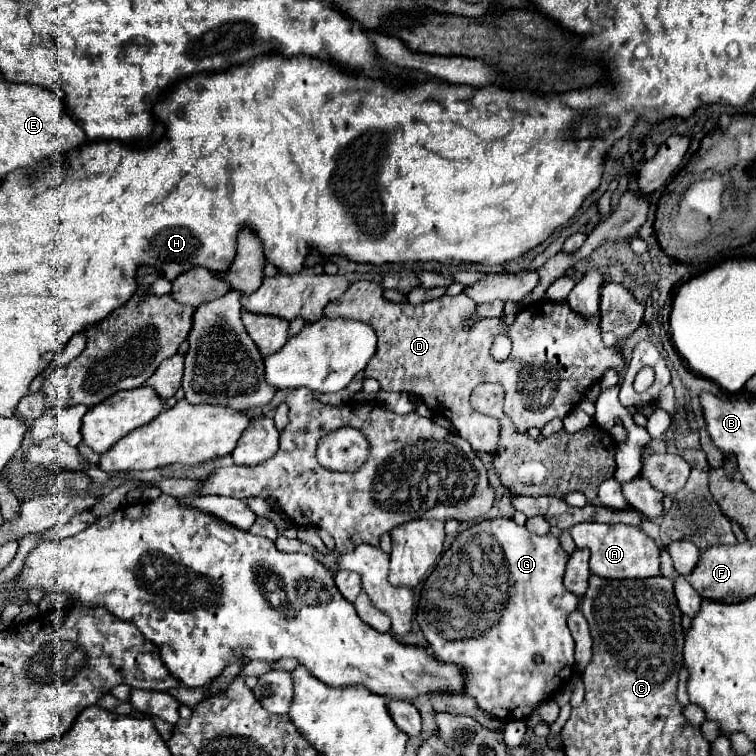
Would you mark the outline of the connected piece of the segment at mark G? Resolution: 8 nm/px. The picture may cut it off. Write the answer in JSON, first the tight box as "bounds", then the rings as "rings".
{"bounds":[415,519,579,721],"rings":[[[485,519],[485,521],[473,525],[473,527],[461,531],[457,535],[453,545],[441,555],[437,567],[431,571],[431,575],[427,577],[427,581],[421,587],[421,599],[419,599],[419,605],[417,605],[415,619],[417,619],[419,627],[421,627],[421,631],[425,633],[425,639],[429,643],[429,647],[433,649],[437,659],[443,659],[445,663],[455,663],[455,665],[463,667],[465,685],[467,685],[465,695],[471,695],[485,713],[495,715],[497,719],[513,721],[513,719],[529,717],[551,693],[565,687],[569,683],[569,679],[571,679],[573,663],[575,663],[573,661],[575,643],[573,643],[573,637],[571,637],[569,627],[567,627],[567,615],[579,607],[579,597],[571,595],[571,591],[567,591],[565,585],[563,585],[567,559],[569,559],[569,555],[561,547],[559,539],[553,537],[553,535],[545,535],[545,537],[533,535],[527,527],[517,525],[513,519]]]}

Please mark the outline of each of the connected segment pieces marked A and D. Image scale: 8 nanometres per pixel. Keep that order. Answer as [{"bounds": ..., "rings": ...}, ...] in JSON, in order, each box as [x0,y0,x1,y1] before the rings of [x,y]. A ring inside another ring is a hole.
[{"bounds":[569,523,659,579],"rings":[[[579,523],[569,529],[573,541],[581,549],[591,551],[591,571],[605,579],[643,579],[659,575],[659,547],[641,529],[633,525],[605,525],[605,523]]]},{"bounds":[325,281,625,453],"rings":[[[357,281],[353,283],[345,295],[329,303],[325,307],[327,317],[345,317],[345,319],[357,319],[363,323],[369,323],[377,337],[379,337],[379,351],[373,355],[371,363],[365,369],[365,377],[375,377],[383,391],[401,391],[401,393],[413,393],[419,399],[425,401],[425,405],[431,411],[439,411],[445,419],[451,421],[451,425],[457,429],[457,433],[477,451],[477,453],[491,453],[497,447],[499,441],[499,421],[495,417],[487,417],[477,413],[471,403],[469,395],[475,389],[475,385],[483,381],[501,383],[505,389],[505,413],[515,419],[515,425],[519,431],[527,431],[529,427],[543,427],[553,417],[565,417],[569,415],[581,399],[585,399],[587,391],[593,383],[597,383],[607,369],[621,371],[625,367],[623,347],[613,345],[605,347],[601,339],[599,329],[599,311],[593,317],[581,317],[575,313],[567,303],[553,303],[553,301],[541,301],[527,305],[523,311],[517,313],[517,319],[513,325],[505,327],[501,319],[479,319],[471,329],[463,327],[463,319],[473,315],[475,301],[469,299],[465,293],[459,293],[455,297],[441,295],[431,301],[423,301],[419,305],[411,303],[391,303],[383,297],[381,283],[375,281]],[[499,333],[507,333],[513,341],[513,351],[507,361],[495,361],[491,357],[491,345]]]}]

